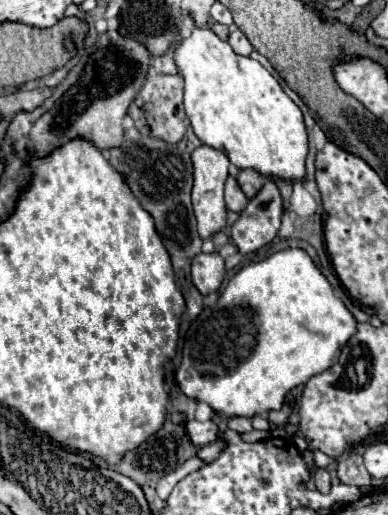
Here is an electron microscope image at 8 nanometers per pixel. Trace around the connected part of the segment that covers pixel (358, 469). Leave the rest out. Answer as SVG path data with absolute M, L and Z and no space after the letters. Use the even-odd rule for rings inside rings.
M350 452L348 456L338 460L338 478L342 484L350 486L370 486L372 476L364 468L362 456L358 452Z

